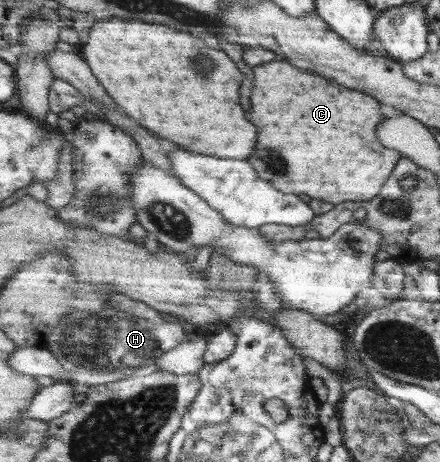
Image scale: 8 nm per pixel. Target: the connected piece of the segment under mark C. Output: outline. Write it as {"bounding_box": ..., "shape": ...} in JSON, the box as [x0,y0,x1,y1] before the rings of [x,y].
{"bounding_box":[248,61,403,203],"shape":[[[288,61],[260,65],[254,69],[254,75],[250,121],[262,129],[262,141],[258,141],[258,153],[248,157],[248,161],[262,179],[268,179],[274,189],[284,193],[306,193],[328,203],[364,202],[378,195],[403,155],[400,150],[386,149],[376,139],[376,127],[384,121],[384,115],[380,113],[382,105],[377,99],[346,89],[316,73],[302,71]]]}

